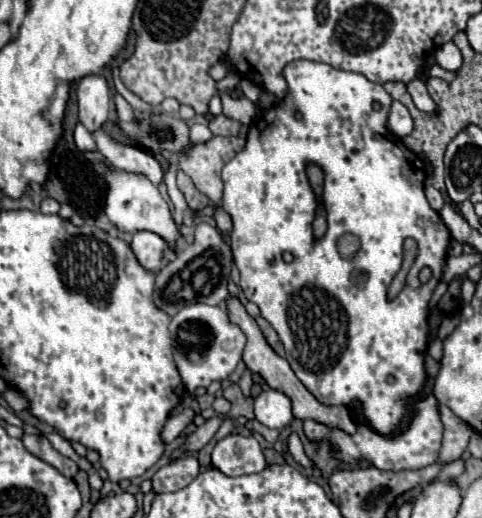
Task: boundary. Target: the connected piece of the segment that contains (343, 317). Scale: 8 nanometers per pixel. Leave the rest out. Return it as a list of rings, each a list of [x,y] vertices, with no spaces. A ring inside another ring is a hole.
[[[293,60],[283,68],[283,78],[287,82],[287,94],[279,104],[273,104],[271,108],[259,112],[255,116],[255,120],[249,126],[247,132],[247,144],[245,148],[225,164],[223,168],[223,184],[225,184],[225,194],[223,194],[223,210],[231,216],[233,222],[233,230],[231,230],[231,248],[233,248],[233,256],[235,256],[235,266],[241,274],[241,290],[245,294],[247,300],[255,302],[261,310],[261,316],[275,328],[275,332],[279,334],[283,346],[285,346],[285,358],[291,364],[291,370],[295,372],[295,376],[303,382],[303,386],[325,406],[349,406],[353,402],[361,402],[363,408],[363,418],[367,420],[367,424],[377,430],[383,436],[393,434],[395,430],[399,430],[407,406],[411,402],[415,402],[419,398],[419,392],[427,380],[425,374],[425,350],[427,350],[427,314],[429,314],[429,300],[431,294],[435,290],[435,286],[441,280],[441,272],[443,272],[443,264],[447,258],[447,248],[451,242],[451,232],[449,228],[443,224],[439,212],[435,212],[423,192],[423,184],[425,184],[425,162],[411,152],[401,138],[397,138],[395,134],[389,132],[387,128],[387,116],[389,116],[389,108],[391,108],[391,96],[383,90],[381,84],[375,84],[371,80],[367,80],[363,74],[357,72],[345,72],[345,70],[337,70],[325,62],[311,62],[311,60]],[[373,102],[381,104],[381,110],[373,110]],[[295,112],[301,112],[301,118],[295,118]],[[313,162],[317,164],[323,174],[325,174],[325,184],[323,184],[323,204],[327,208],[327,232],[321,238],[313,236],[313,216],[315,216],[315,196],[307,178],[307,164]],[[343,234],[353,234],[359,238],[359,250],[351,256],[351,258],[341,258],[339,250],[337,250],[337,242]],[[405,238],[415,238],[419,244],[419,256],[413,262],[409,274],[407,274],[407,282],[405,288],[399,292],[399,296],[389,302],[387,300],[387,286],[391,284],[391,280],[395,278],[395,274],[401,268],[403,262],[403,240]],[[283,252],[291,252],[293,254],[293,262],[283,262],[281,254]],[[423,266],[429,266],[433,270],[433,276],[429,282],[421,282],[419,280],[419,272]],[[387,376],[395,376],[395,384],[387,384]]]

